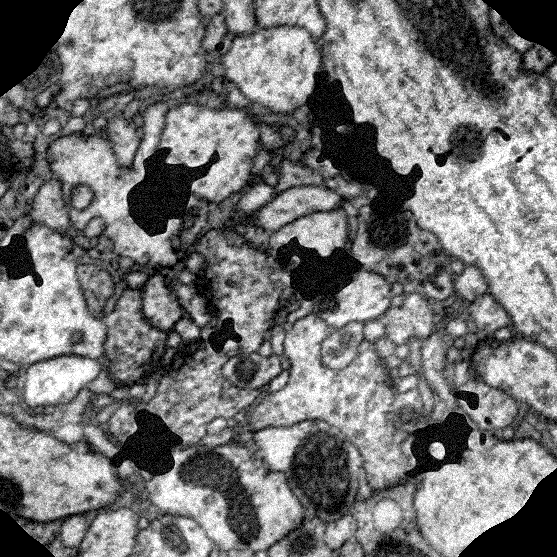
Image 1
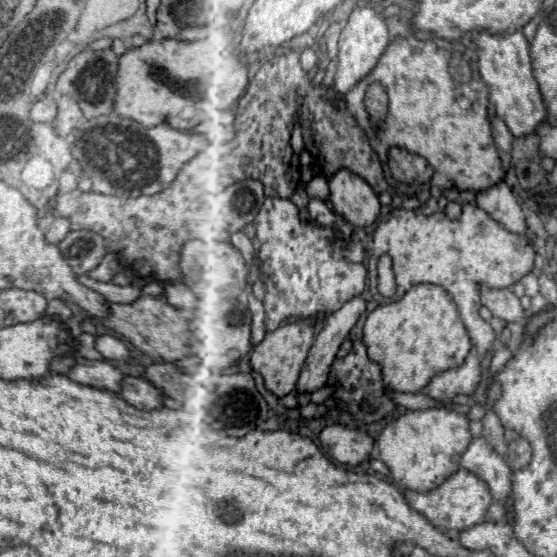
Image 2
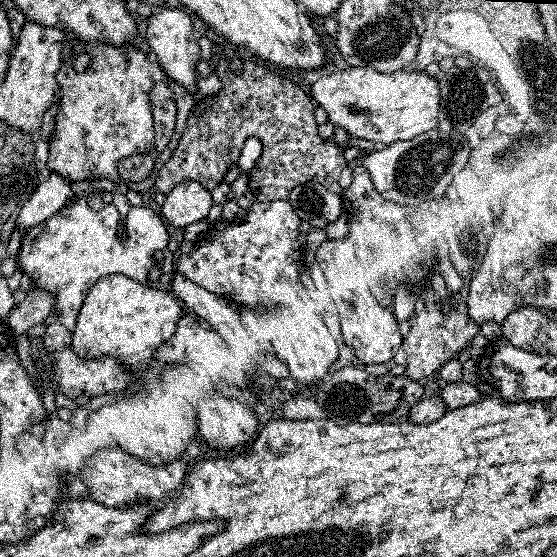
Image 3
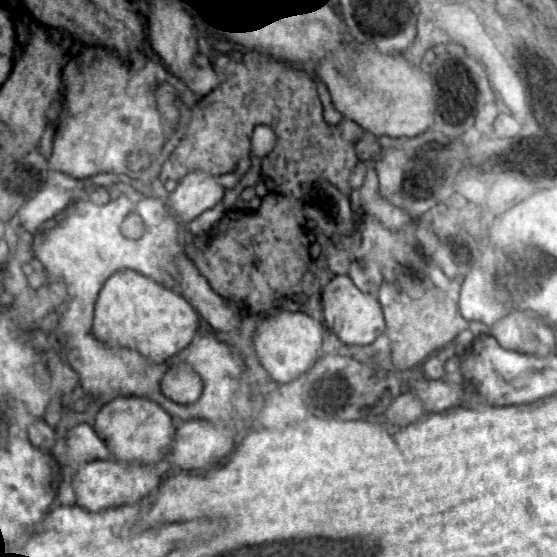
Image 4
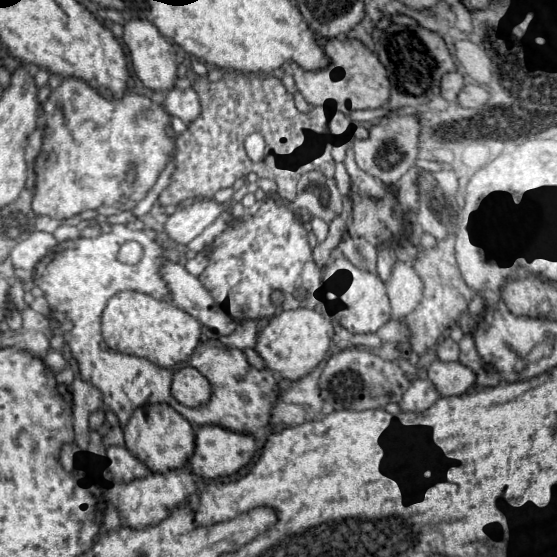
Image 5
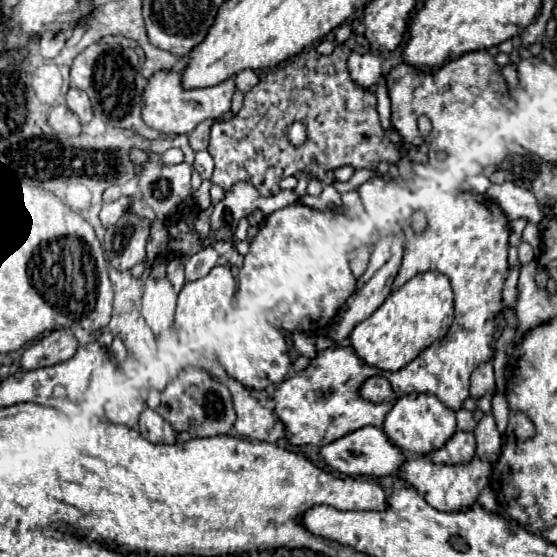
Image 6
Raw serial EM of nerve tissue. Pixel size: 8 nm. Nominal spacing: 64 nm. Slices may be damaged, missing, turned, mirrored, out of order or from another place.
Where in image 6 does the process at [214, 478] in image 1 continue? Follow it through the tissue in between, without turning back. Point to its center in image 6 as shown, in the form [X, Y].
[169, 109]

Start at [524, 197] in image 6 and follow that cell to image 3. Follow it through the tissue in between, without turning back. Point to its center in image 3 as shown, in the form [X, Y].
[52, 197]

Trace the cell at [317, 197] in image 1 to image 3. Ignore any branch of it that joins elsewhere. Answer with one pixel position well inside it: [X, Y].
[220, 312]

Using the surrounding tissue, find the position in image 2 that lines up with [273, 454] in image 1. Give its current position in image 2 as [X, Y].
[173, 135]

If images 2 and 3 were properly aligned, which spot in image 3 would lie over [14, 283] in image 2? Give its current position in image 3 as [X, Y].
[531, 296]

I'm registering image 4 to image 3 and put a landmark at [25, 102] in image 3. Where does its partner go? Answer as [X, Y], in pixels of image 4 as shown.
[30, 101]

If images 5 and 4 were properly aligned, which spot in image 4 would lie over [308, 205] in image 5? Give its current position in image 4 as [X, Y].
[315, 218]

